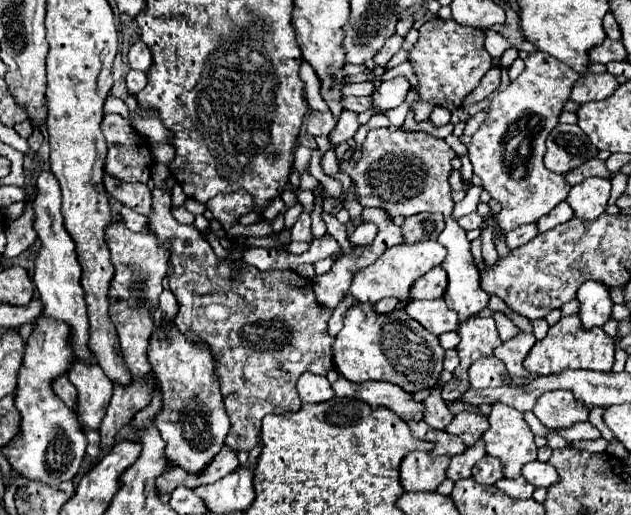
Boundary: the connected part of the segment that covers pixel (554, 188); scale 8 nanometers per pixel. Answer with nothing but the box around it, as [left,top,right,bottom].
[468,51,580,237]

